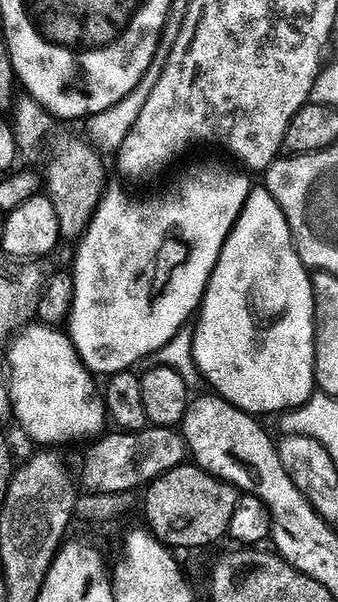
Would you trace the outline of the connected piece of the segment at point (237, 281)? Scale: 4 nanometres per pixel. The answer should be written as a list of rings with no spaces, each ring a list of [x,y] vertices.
[[[264,187],[253,188],[249,193],[243,213],[224,242],[224,250],[220,252],[220,261],[208,281],[195,325],[192,353],[196,356],[197,367],[216,388],[213,390],[243,413],[280,415],[299,409],[313,397],[317,383],[314,376],[316,301],[312,279],[296,253],[291,229],[279,203]]]

